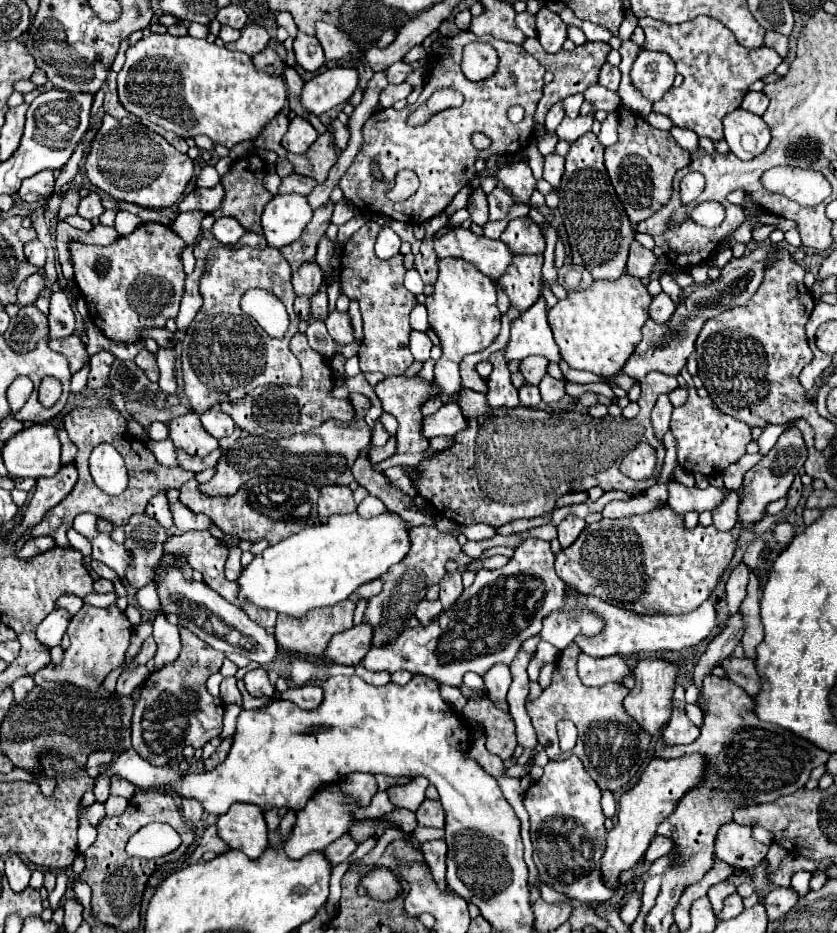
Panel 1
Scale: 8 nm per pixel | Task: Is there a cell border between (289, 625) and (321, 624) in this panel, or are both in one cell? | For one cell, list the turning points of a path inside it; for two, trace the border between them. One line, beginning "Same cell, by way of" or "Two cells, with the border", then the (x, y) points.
Same cell, by way of (305, 631)

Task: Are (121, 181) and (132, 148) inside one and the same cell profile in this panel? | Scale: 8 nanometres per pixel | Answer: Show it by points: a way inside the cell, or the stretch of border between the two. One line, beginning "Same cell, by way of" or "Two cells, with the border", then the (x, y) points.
Same cell, by way of (129, 165)

